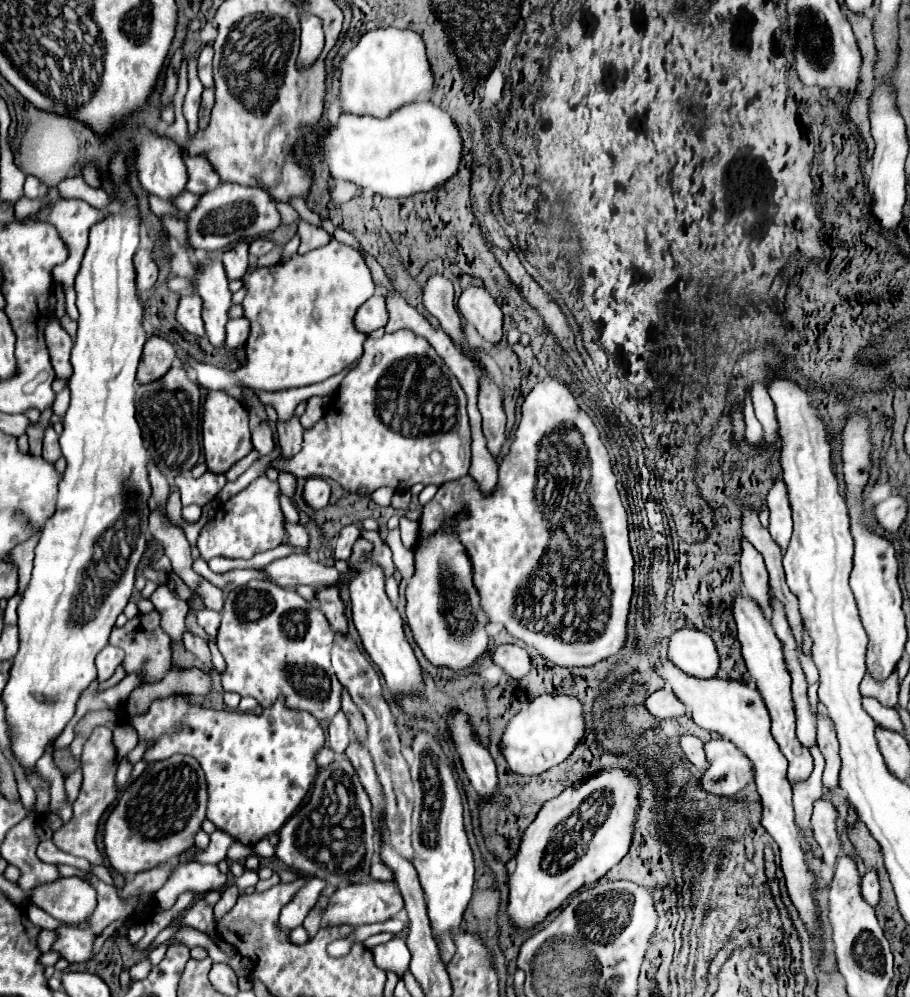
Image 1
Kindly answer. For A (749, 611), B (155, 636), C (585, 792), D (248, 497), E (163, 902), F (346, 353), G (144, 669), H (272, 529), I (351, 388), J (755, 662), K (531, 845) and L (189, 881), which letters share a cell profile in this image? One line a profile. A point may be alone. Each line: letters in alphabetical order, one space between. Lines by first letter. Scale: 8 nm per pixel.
A J
B G
C K
D H
E L
F
I

